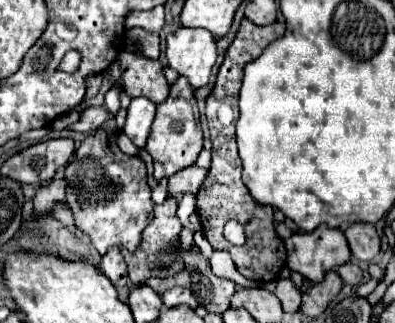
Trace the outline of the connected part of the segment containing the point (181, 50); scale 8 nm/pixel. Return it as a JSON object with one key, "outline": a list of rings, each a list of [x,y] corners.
{"outline":[[[181,27],[167,37],[165,55],[169,67],[187,77],[193,89],[199,89],[207,85],[211,77],[217,59],[217,45],[207,29]]]}

